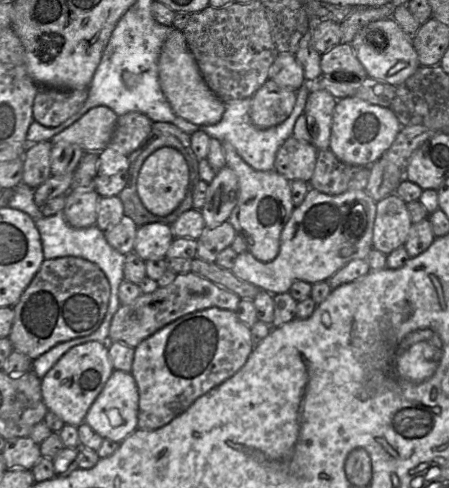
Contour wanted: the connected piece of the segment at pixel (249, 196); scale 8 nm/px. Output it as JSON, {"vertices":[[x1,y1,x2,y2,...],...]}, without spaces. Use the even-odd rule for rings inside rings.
{"vertices":[[220,142,226,166,234,171,239,185,237,204,227,221,234,227,237,235,245,239,248,252,260,262,270,262,279,253,281,232,295,208,292,202,290,181,274,169,270,171,253,169,238,155,231,143]]}

